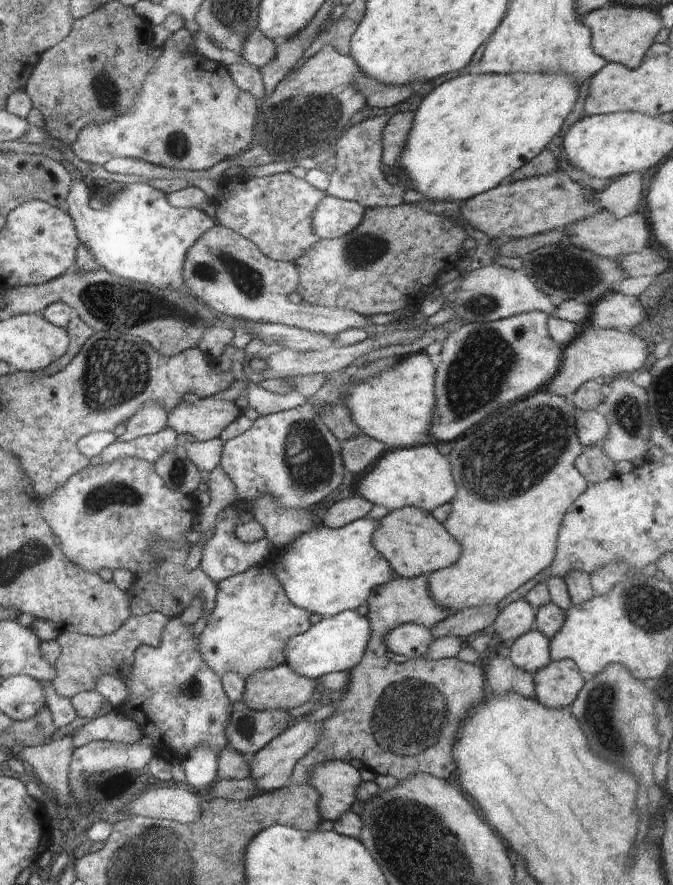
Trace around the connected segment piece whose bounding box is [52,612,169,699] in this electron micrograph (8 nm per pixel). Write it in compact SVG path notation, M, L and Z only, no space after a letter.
M151 612L145 615L131 615L118 631L103 637L93 637L64 631L58 634L60 645L59 658L55 660L55 677L52 684L61 697L71 699L74 695L84 691L94 691L97 680L103 675L114 675L129 682L133 671L135 650L140 645L159 645L161 634L169 618L161 612Z

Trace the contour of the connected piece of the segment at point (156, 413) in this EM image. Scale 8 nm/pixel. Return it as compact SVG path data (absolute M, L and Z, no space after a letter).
M158 402L142 404L142 408L126 420L126 432L122 436L118 436L117 441L130 442L130 440L152 436L152 434L160 432L162 428L168 426L167 414L166 408Z

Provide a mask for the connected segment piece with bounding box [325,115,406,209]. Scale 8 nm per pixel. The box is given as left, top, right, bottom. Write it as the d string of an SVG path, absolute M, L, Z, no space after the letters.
M378 116L364 120L360 124L352 126L336 142L336 151L328 166L330 184L326 188L329 196L355 201L364 208L396 207L403 203L403 195L406 191L404 185L393 185L386 179L386 173L382 171L382 134L393 116Z

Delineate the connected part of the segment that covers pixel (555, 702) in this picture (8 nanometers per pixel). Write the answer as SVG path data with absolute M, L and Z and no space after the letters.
M572 659L551 660L531 675L535 682L535 698L553 709L570 708L586 681Z

